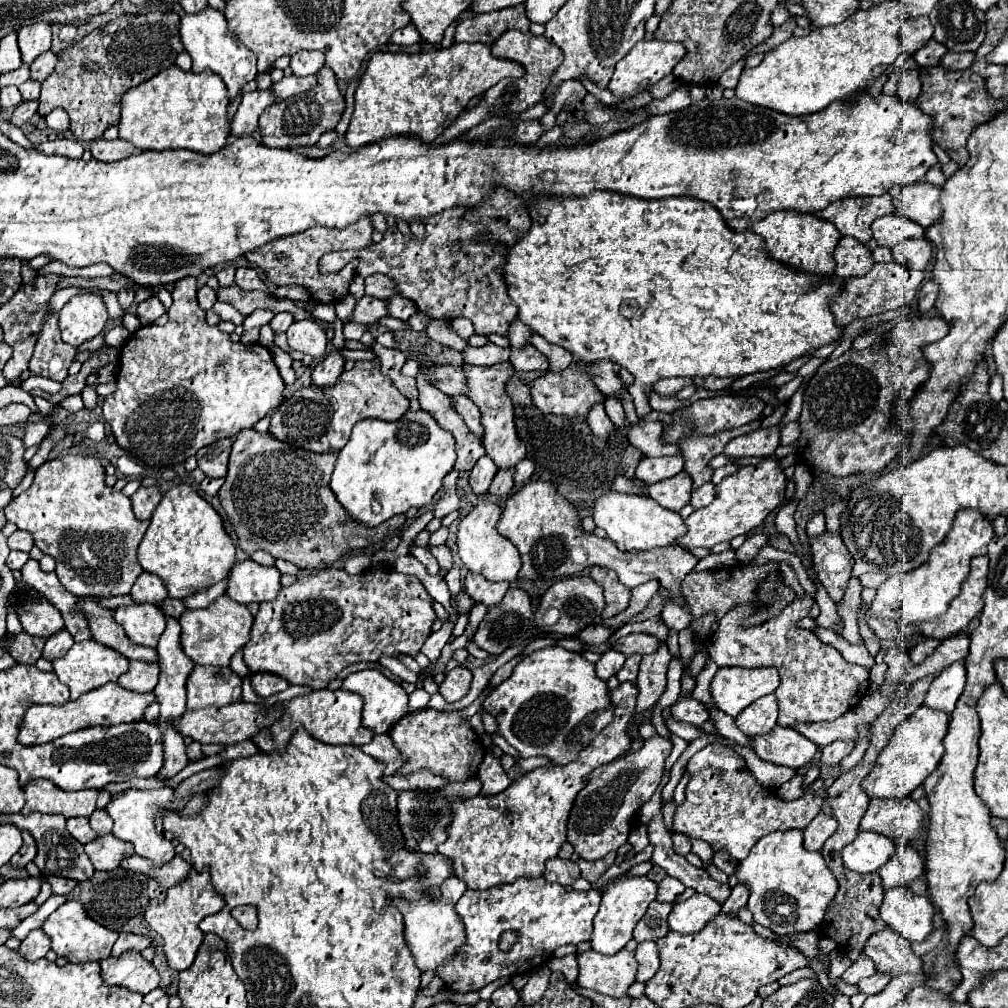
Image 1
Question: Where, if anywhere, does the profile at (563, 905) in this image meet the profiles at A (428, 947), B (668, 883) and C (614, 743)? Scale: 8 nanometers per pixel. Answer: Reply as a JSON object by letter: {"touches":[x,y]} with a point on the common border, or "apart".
{"A":{"touches":[465,932]},"B":"apart","C":{"touches":[504,883]}}

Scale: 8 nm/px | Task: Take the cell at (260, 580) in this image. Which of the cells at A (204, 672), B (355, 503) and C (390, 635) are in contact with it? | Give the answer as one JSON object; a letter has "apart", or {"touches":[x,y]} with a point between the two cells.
{"A":"apart","B":"apart","C":{"touches":[272,599]}}

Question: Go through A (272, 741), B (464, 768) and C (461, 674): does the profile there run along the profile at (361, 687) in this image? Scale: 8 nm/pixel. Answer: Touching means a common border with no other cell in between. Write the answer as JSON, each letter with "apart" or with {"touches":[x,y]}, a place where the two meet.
{"A":{"touches":[362,709]},"B":{"touches":[399,720]},"C":"apart"}

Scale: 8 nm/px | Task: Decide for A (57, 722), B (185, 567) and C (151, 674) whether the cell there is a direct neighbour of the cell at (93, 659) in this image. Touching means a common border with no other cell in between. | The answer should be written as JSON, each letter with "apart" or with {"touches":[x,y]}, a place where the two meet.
{"A":{"touches":[93,690]},"B":"apart","C":{"touches":[124,673]}}

